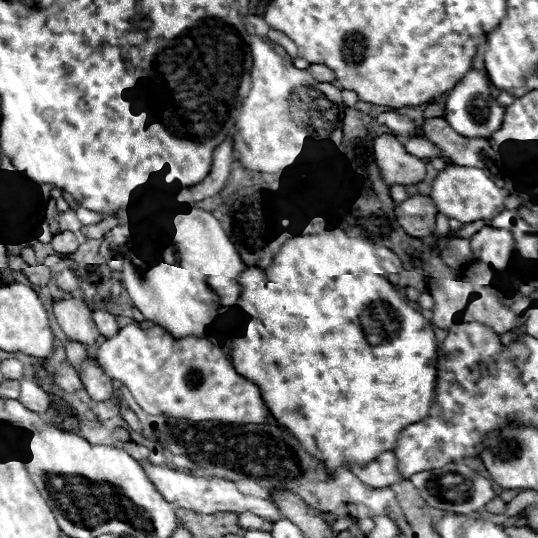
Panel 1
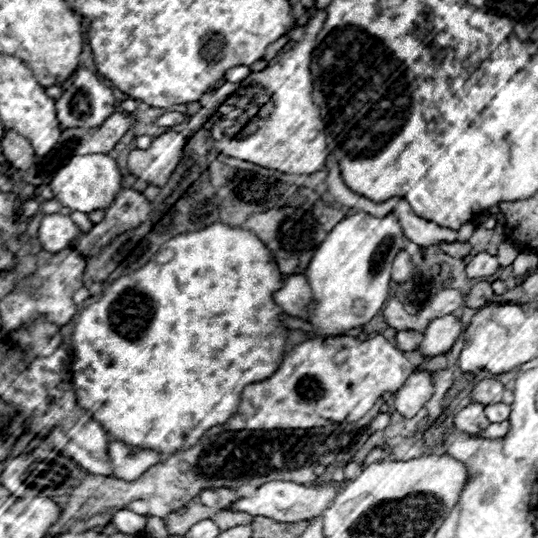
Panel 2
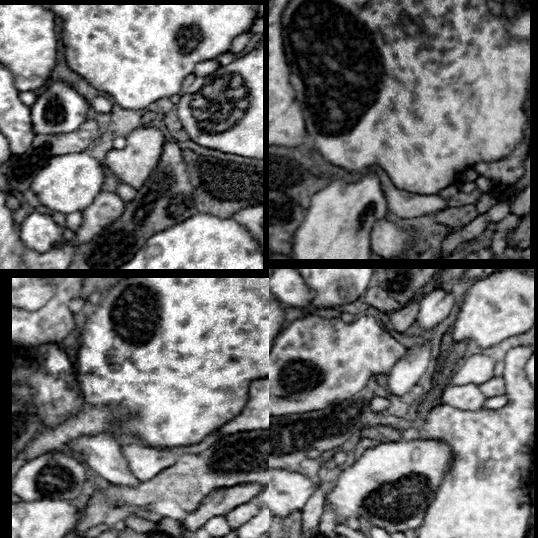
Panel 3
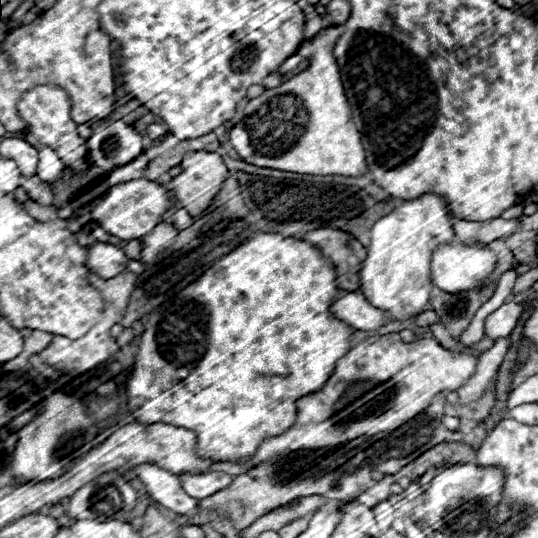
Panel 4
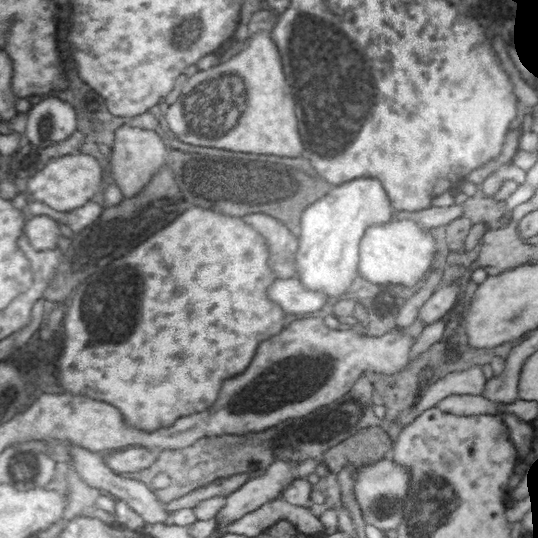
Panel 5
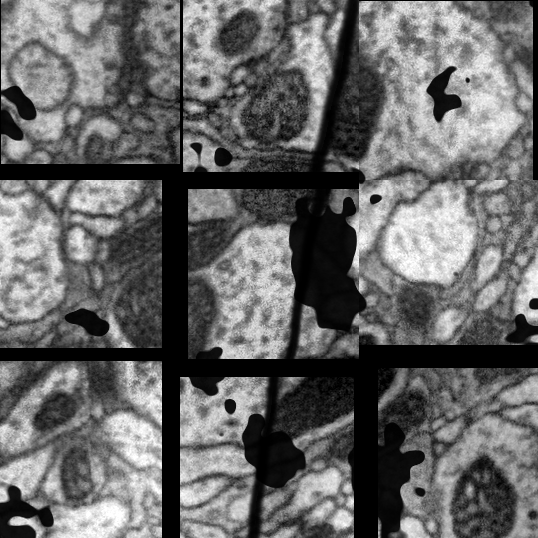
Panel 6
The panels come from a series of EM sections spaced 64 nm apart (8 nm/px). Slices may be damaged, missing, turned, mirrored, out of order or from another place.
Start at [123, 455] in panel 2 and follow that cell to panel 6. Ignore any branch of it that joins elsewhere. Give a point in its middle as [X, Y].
[199, 494]

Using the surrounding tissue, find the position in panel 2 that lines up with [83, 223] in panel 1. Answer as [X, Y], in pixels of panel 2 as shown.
[464, 243]

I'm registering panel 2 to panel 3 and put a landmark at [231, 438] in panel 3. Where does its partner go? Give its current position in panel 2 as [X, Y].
[223, 441]

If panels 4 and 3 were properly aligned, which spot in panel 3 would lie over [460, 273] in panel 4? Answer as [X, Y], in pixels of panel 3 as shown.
[397, 245]

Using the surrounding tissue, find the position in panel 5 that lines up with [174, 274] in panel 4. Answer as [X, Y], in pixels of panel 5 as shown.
[103, 248]

